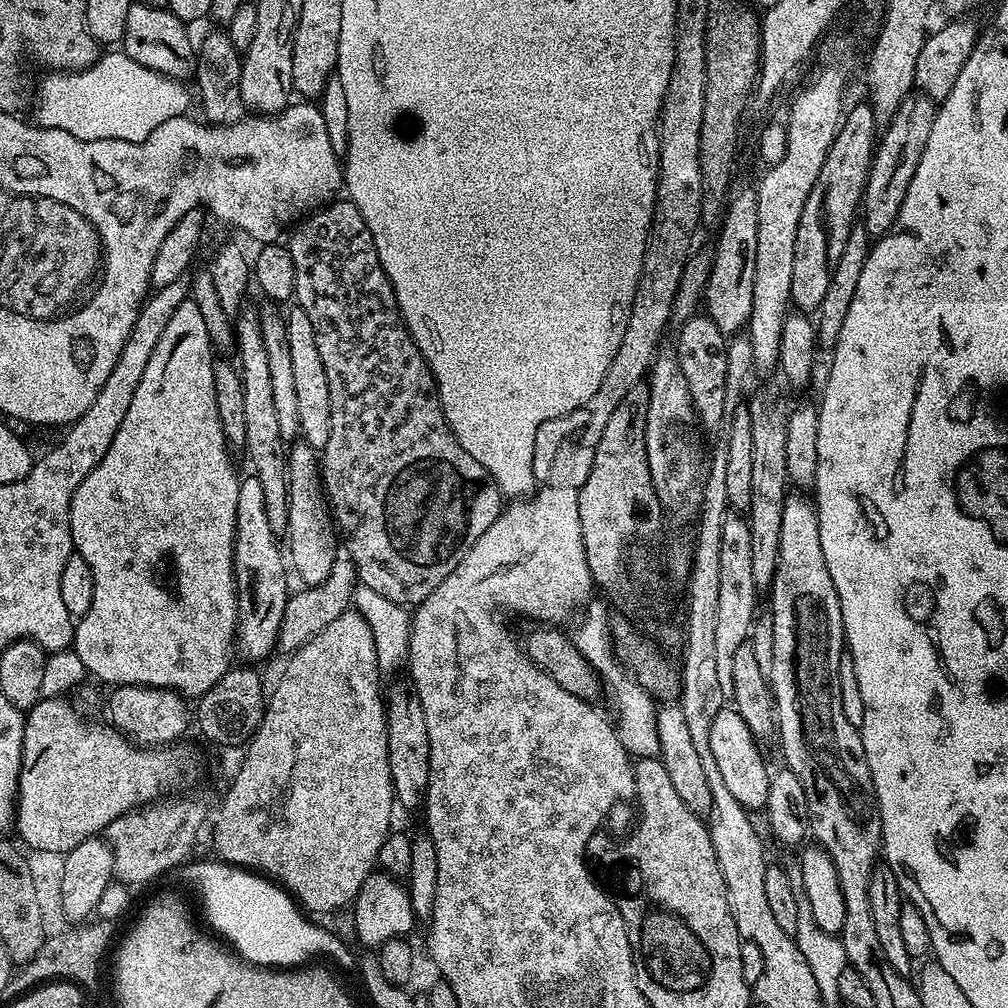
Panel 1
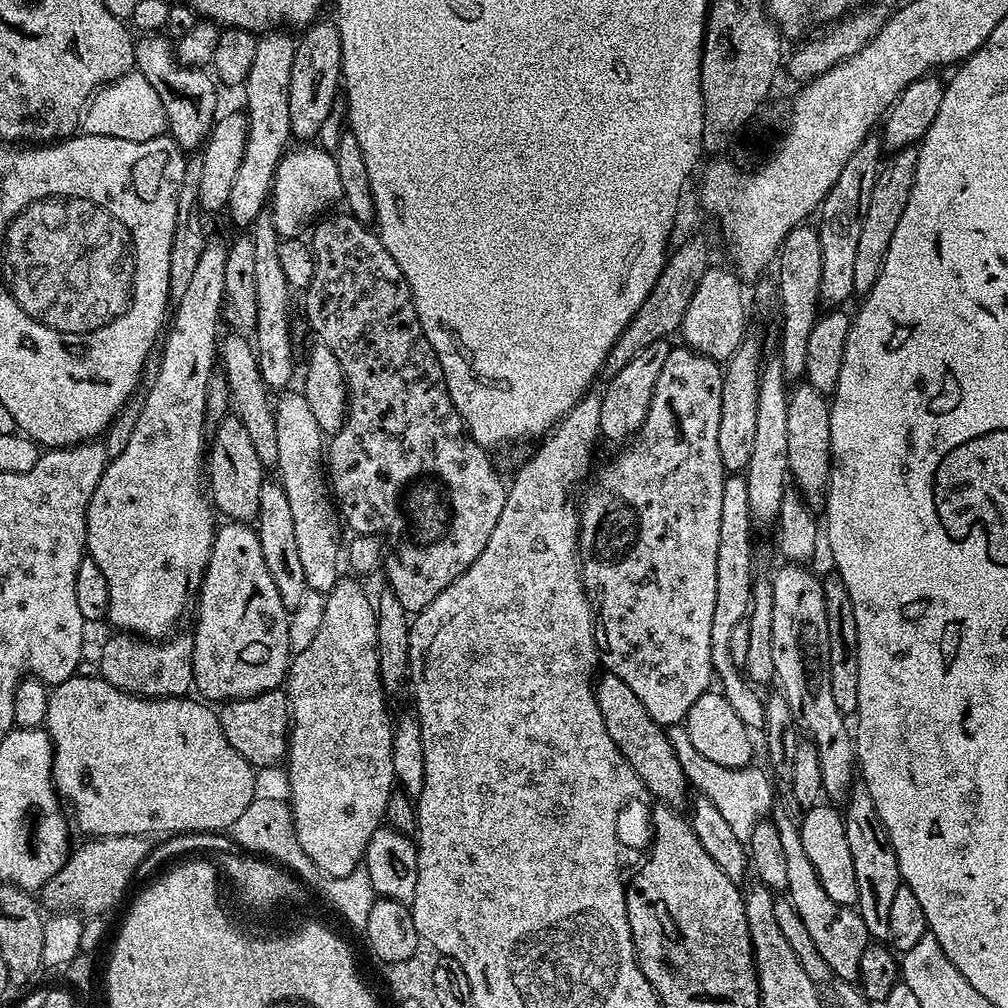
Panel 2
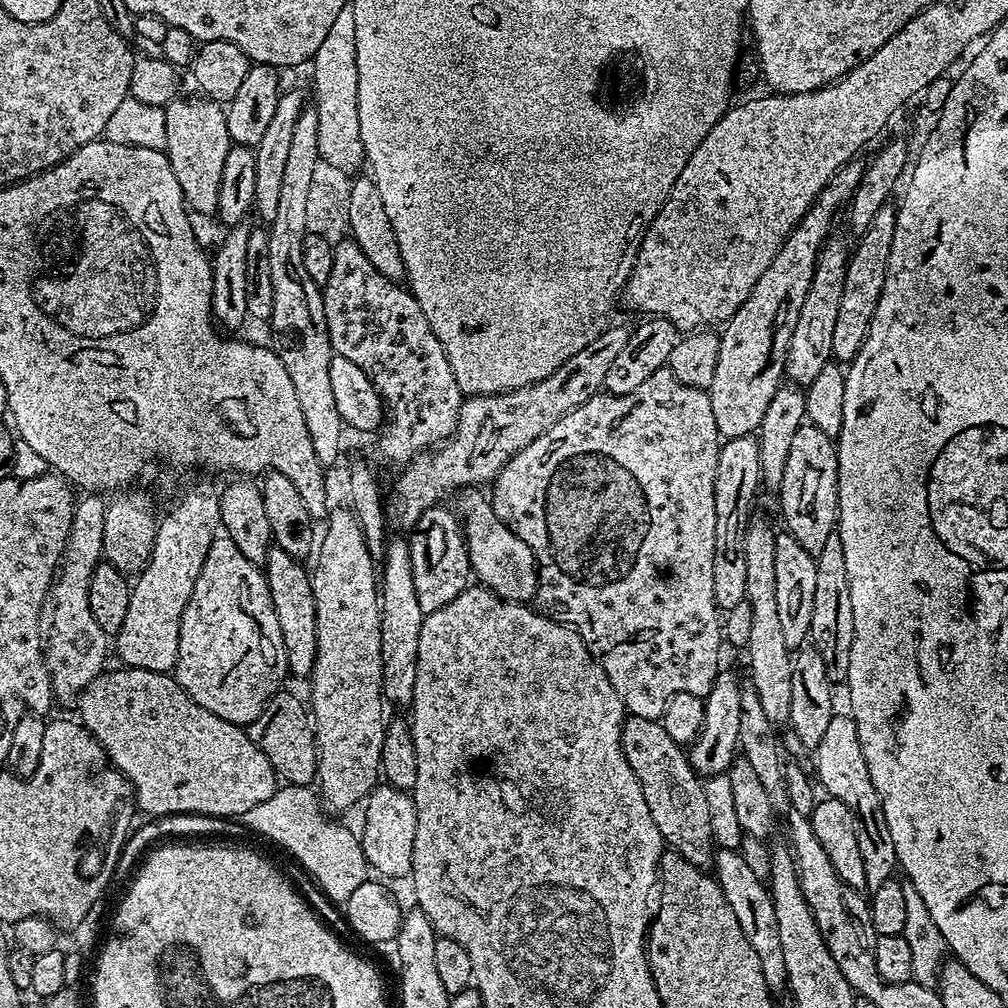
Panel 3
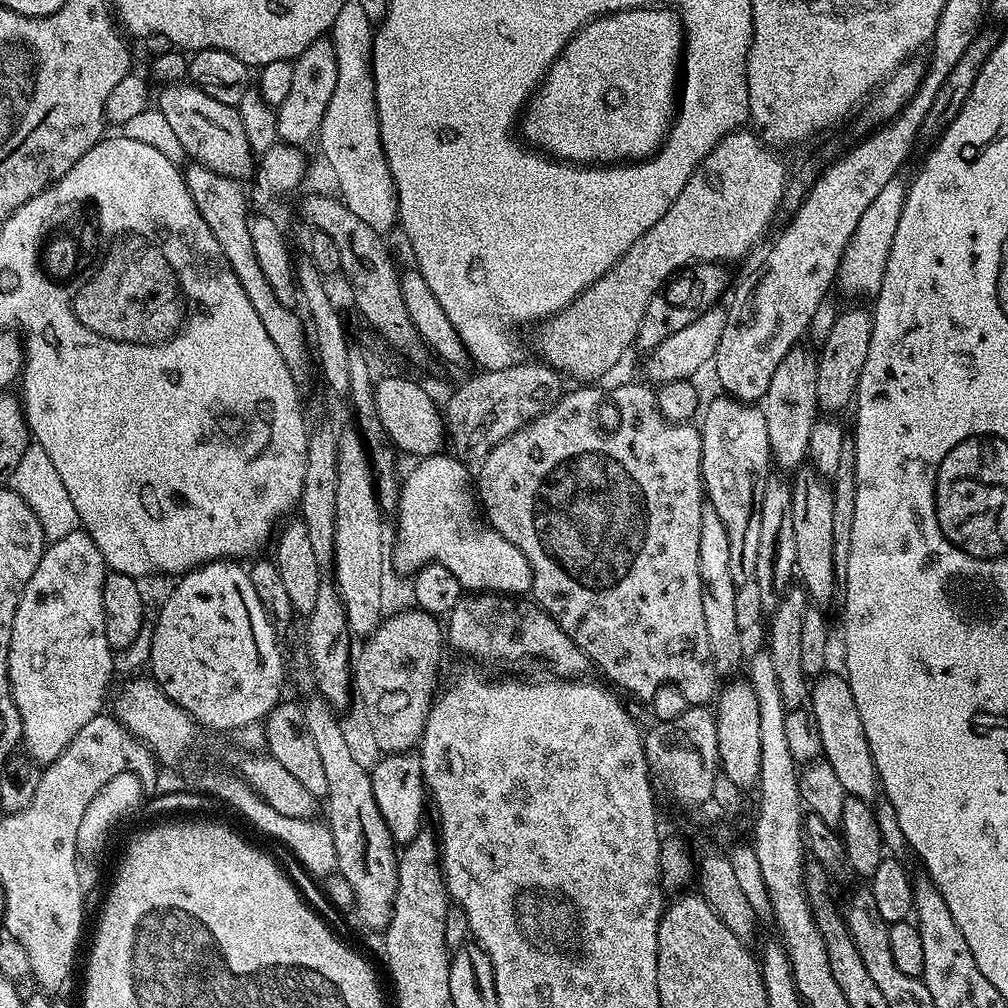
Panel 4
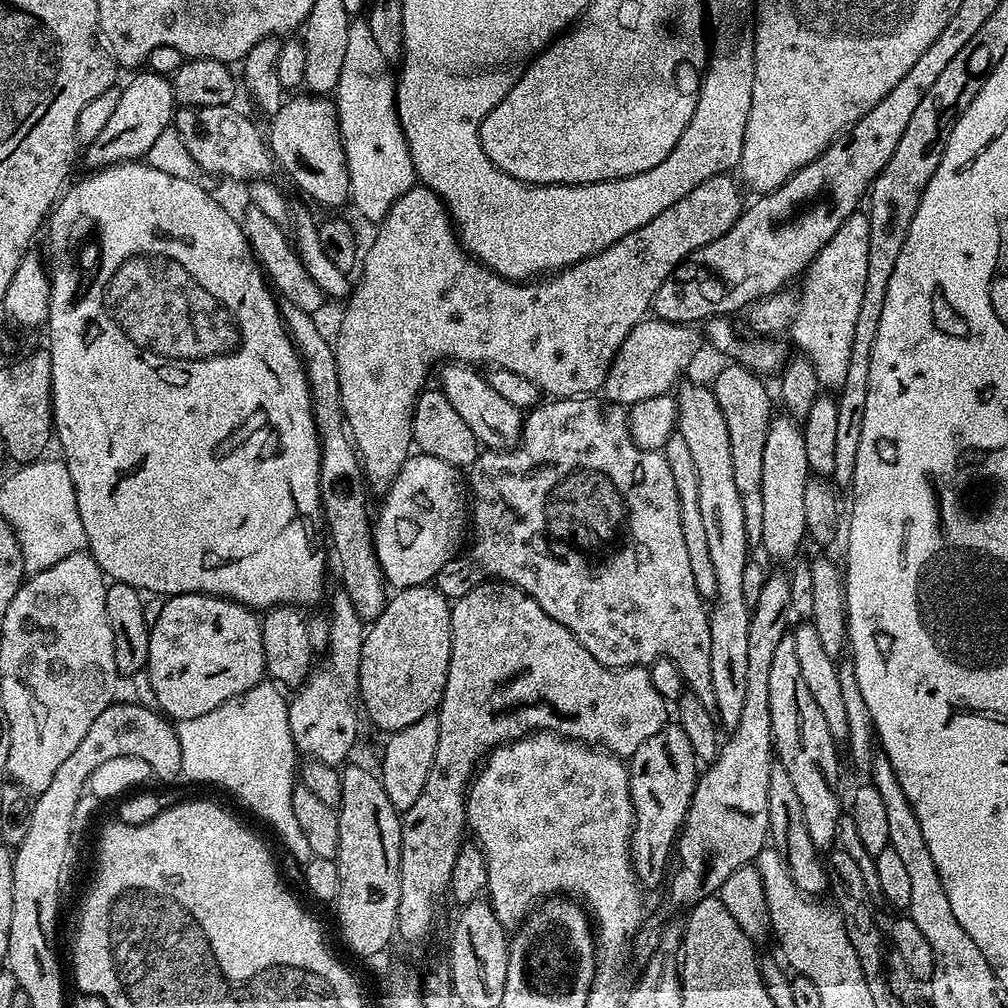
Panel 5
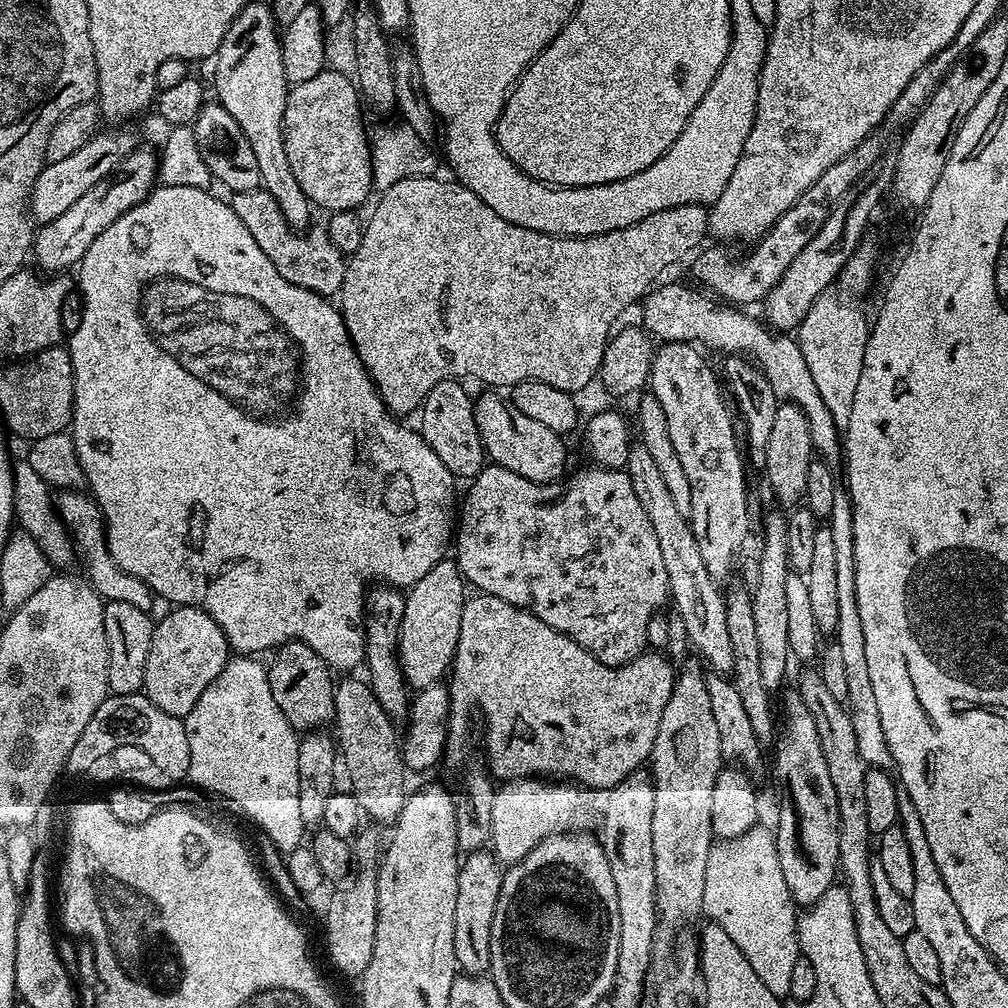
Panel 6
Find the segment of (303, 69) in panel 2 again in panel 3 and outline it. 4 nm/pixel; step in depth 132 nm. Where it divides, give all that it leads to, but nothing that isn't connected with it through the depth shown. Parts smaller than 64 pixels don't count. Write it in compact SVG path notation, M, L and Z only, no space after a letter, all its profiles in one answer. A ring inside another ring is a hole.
M305 106L302 114L298 114L298 123L294 126L294 139L284 167L278 211L267 231L270 282L274 286L270 347L282 366L286 366L290 382L294 382L294 395L298 398L302 416L306 418L306 428L310 430L314 454L318 454L321 466L328 466L340 456L340 443L344 440L346 425L342 414L338 414L338 405L334 402L334 393L330 386L330 362L334 353L330 334L326 330L324 293L321 285L310 278L302 259L302 246L309 233L306 226L306 202L309 201L314 166L320 160L318 114L315 107Z

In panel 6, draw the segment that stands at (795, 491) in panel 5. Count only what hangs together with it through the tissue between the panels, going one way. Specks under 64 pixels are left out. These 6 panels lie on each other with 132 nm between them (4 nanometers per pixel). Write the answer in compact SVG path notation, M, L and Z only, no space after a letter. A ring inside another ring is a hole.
M783 511L780 512L772 512L764 520L764 545L758 553L758 586L751 589L762 686L766 686L771 694L779 693L785 687L783 684L788 676L790 661L790 626L786 610L786 578L790 574L787 554L788 517Z

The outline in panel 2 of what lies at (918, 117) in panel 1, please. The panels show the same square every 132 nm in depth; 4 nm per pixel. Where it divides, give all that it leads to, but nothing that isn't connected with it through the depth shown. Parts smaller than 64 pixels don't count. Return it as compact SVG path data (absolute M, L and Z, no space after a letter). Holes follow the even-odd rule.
M919 147L898 149L887 157L886 163L876 174L874 190L870 193L870 207L866 209L866 219L862 222L862 234L858 238L858 251L854 262L854 289L857 293L867 294L878 282L878 274L882 274L882 262L886 262L886 250L890 250L890 241L894 238L894 229L902 218L902 210L906 210L906 202L910 202L910 190L914 186L914 174L918 170Z

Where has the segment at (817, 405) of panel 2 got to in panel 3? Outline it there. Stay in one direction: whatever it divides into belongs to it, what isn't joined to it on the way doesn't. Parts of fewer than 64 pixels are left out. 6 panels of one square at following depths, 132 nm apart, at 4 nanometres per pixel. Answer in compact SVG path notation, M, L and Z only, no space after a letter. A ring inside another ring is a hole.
M805 422L792 439L778 495L780 512L784 515L783 527L802 542L805 550L813 554L820 552L826 546L826 538L837 531L840 515L836 440L822 434L818 426Z

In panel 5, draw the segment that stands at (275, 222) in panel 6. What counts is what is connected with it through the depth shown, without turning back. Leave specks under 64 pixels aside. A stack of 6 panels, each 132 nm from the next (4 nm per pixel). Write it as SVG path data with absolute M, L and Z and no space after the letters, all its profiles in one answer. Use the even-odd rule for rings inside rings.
M253 206L246 208L244 216L242 215L244 237L248 239L252 254L256 257L256 262L260 265L265 277L270 281L271 287L283 299L294 302L298 310L306 310L313 314L319 313L319 308L326 303L324 292L307 273L285 229L279 228L270 218L266 218L260 209Z

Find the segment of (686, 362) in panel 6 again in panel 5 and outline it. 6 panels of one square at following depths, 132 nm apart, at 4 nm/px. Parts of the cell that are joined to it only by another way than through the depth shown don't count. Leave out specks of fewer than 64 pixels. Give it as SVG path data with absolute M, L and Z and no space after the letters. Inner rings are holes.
M683 384L679 385L680 392L675 393L676 432L690 449L698 473L698 511L702 514L710 559L714 562L714 574L718 581L718 590L708 613L710 673L717 703L715 715L723 727L725 724L725 729L731 730L738 726L738 720L742 718L742 706L746 699L746 653L752 614L742 594L742 574L750 559L750 545L746 538L746 518L742 515L742 498L738 498L738 486L734 482L730 430L726 430L726 418L718 406L718 398L711 387Z

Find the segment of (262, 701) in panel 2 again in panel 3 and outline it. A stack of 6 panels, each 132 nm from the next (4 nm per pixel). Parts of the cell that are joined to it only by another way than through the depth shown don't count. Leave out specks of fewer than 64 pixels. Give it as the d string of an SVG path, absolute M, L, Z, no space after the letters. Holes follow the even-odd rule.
M287 690L276 692L258 719L247 725L246 731L262 754L270 758L270 766L274 766L281 781L292 786L308 786L317 779L320 755L316 749L316 729L305 701L303 704L294 693Z

